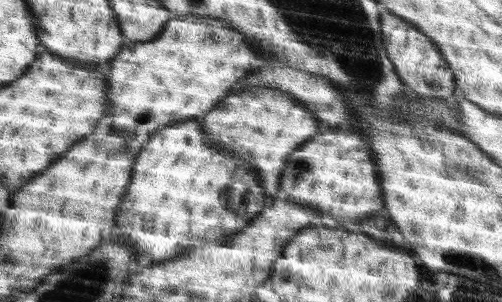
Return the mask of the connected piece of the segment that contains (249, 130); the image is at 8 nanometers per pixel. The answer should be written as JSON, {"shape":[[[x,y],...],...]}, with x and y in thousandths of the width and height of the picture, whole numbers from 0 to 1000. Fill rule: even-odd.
{"shape":[[[486,298],[476,308],[452,315],[428,361],[420,361],[398,387],[400,424],[408,447],[448,507],[462,523],[474,523],[490,540],[500,540],[522,626],[530,632],[530,685],[548,659],[554,632],[554,599],[562,583],[562,560],[570,546],[574,513],[592,487],[618,467],[637,437],[637,401],[625,387],[616,361],[600,341],[586,341],[562,315],[522,315],[518,301]]]}

